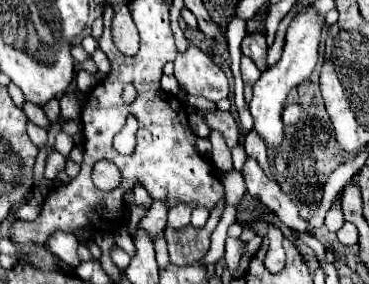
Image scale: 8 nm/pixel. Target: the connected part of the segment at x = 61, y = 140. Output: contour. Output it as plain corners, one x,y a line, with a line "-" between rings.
63,132
56,136
54,147
63,156
68,157
74,145
72,136

